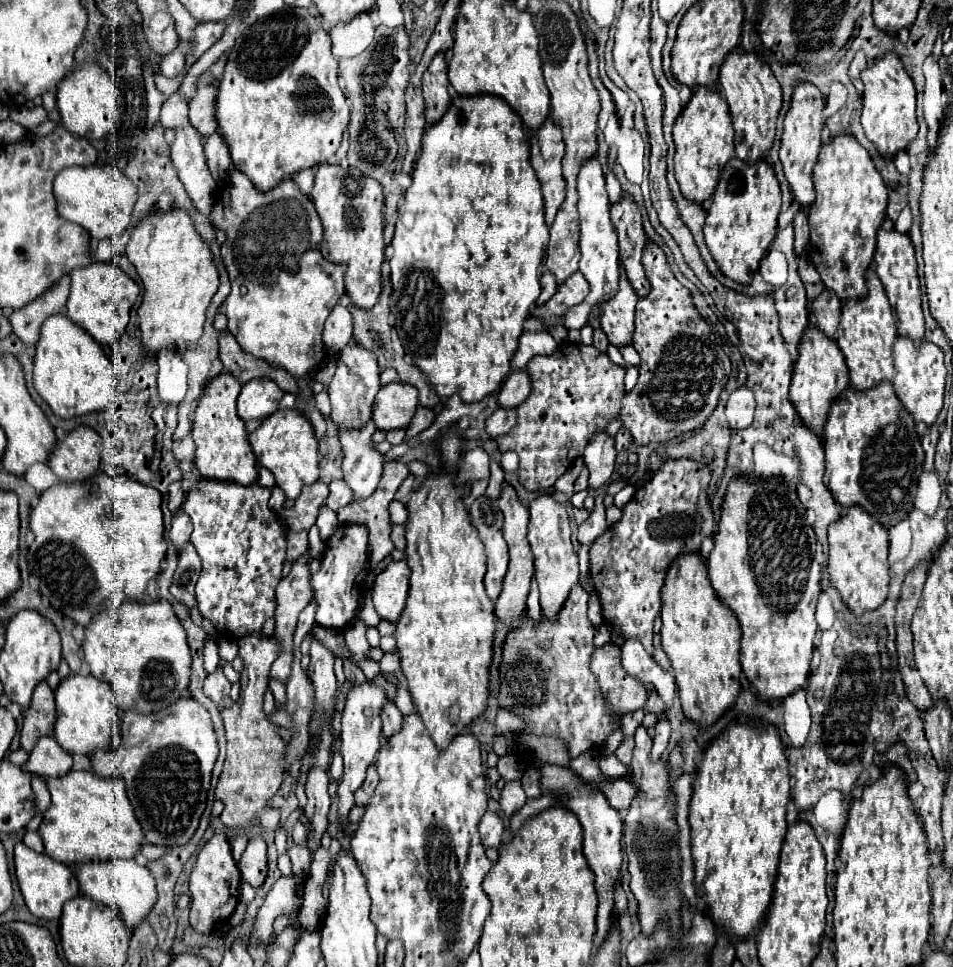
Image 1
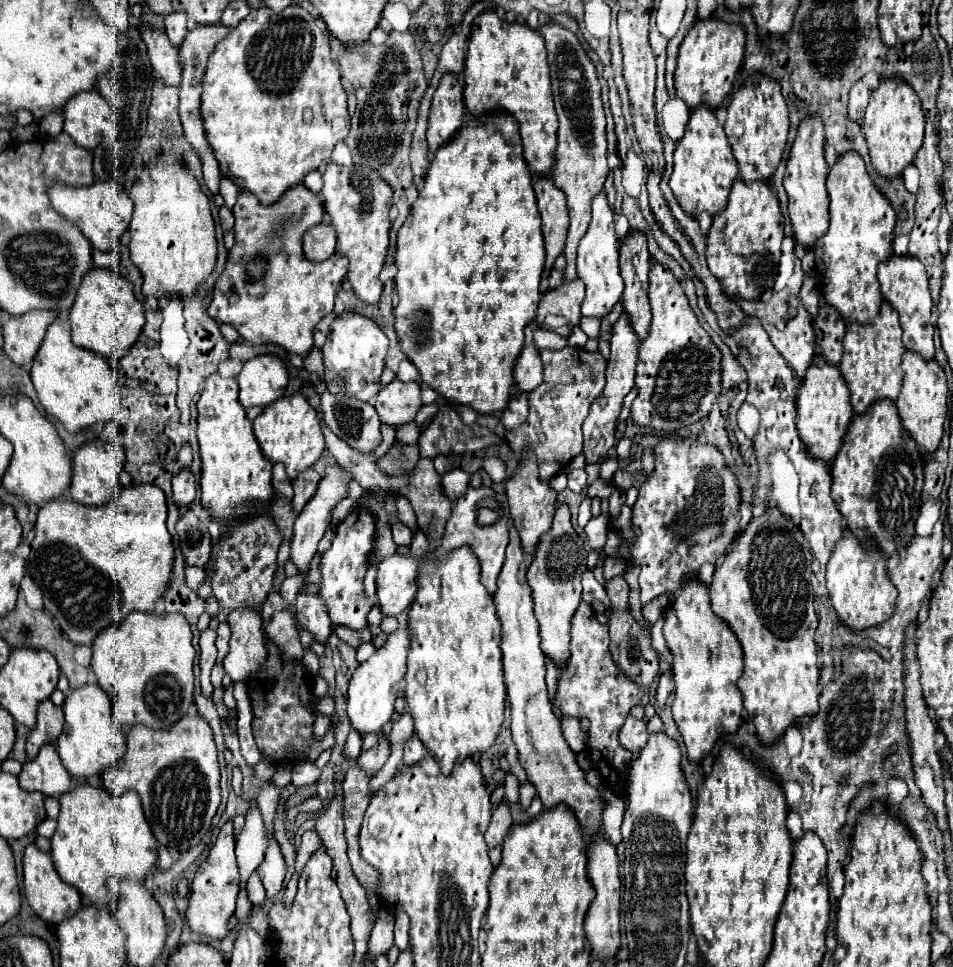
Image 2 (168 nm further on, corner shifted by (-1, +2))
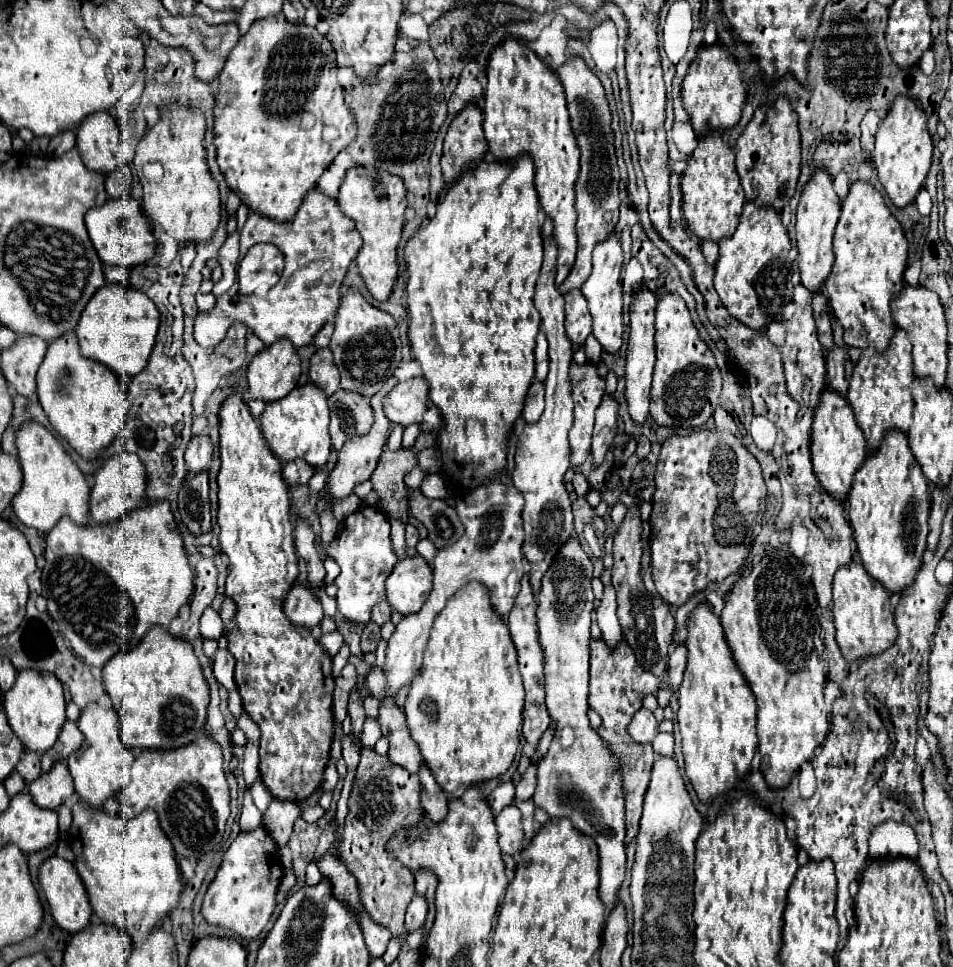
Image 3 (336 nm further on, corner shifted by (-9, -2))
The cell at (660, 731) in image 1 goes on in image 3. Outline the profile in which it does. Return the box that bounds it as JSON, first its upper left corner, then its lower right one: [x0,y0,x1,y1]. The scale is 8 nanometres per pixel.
[667,644,687,686]

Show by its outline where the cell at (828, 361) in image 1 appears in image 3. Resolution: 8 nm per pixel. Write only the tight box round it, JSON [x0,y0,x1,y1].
[811,390,869,502]

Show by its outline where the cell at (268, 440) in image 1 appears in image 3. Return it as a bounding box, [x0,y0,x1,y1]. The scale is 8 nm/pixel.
[261,384,331,466]

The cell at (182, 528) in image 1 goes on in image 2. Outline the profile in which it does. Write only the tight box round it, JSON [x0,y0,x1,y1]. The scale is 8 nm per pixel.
[173,468,197,510]

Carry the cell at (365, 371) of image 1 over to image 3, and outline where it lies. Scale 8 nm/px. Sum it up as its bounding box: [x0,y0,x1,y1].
[329,288,401,398]

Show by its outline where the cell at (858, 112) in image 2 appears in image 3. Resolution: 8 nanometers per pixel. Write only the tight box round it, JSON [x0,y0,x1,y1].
[861,110,881,154]

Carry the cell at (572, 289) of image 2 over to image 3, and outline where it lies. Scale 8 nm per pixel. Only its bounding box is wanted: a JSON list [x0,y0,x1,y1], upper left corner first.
[565,290,591,344]

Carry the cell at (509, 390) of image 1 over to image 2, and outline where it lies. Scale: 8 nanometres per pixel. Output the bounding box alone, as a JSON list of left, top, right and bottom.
[513,346,543,392]

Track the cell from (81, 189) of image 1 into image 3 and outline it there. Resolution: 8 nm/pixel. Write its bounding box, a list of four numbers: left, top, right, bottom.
[85,198,157,270]

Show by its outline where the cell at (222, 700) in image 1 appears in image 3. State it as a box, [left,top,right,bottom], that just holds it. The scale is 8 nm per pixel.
[213,650,237,692]

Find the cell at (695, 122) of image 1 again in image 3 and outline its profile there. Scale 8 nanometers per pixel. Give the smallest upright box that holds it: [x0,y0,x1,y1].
[681,132,745,242]

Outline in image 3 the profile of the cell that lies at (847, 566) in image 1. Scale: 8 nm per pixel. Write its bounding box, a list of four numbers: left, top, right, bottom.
[833,560,897,662]

